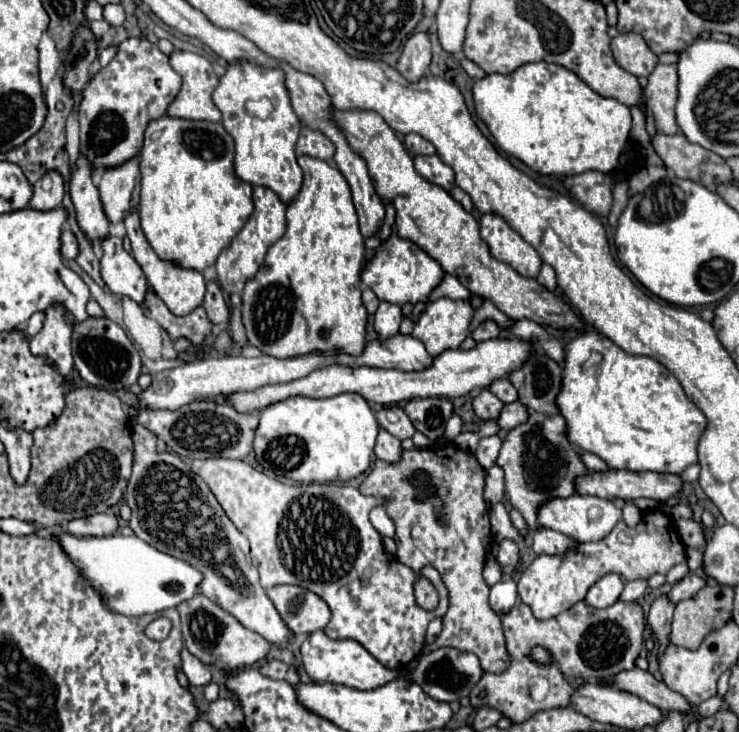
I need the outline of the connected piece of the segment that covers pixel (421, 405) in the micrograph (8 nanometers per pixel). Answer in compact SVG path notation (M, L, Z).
M412 399L404 405L404 411L416 427L416 431L424 433L432 443L446 443L446 423L454 415L454 405L448 399Z

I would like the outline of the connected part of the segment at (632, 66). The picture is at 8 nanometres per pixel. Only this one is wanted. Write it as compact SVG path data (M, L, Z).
M618 33L612 39L612 53L616 63L636 77L648 77L658 63L658 57L638 33Z

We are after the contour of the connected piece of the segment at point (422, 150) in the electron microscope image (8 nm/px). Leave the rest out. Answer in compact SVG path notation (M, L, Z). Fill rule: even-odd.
M416 133L406 135L404 145L412 155L436 155L436 147L430 141L426 141L424 137L416 135Z

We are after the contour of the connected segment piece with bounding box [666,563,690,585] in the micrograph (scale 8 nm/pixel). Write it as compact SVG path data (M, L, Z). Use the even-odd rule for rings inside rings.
M682 563L682 565L676 565L676 567L672 567L670 571L668 571L668 575L666 575L666 581L668 581L668 585L674 585L674 583L678 583L686 573L688 573L690 569L688 569L688 565L686 563Z

